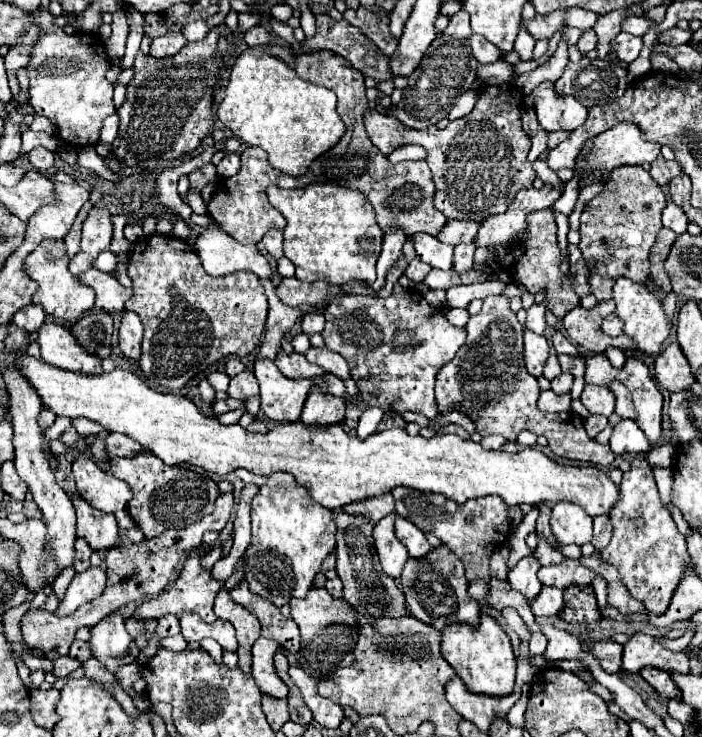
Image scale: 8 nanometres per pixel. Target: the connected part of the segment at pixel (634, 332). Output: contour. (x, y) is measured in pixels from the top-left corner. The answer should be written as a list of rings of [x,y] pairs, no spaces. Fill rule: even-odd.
[[[617,279],[615,287],[613,287],[613,301],[617,303],[615,315],[625,321],[623,331],[637,341],[639,351],[643,351],[647,355],[659,353],[661,345],[665,343],[665,339],[671,333],[671,321],[667,319],[667,315],[663,311],[663,305],[659,303],[657,295],[647,285],[627,281],[627,279]]]

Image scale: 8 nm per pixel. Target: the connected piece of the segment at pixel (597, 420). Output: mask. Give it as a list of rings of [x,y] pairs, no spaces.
[[[589,415],[589,419],[585,421],[585,431],[591,439],[597,437],[599,431],[603,431],[607,427],[607,417],[605,415]]]

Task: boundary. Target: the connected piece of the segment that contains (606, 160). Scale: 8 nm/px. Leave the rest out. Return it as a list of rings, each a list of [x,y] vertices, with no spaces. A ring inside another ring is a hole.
[[[619,123],[607,131],[603,131],[601,135],[597,135],[593,139],[593,145],[587,149],[584,157],[578,157],[575,167],[579,171],[579,180],[587,179],[587,177],[597,177],[597,183],[607,183],[609,179],[605,179],[605,173],[611,175],[611,171],[619,165],[641,165],[643,161],[647,163],[653,163],[655,157],[659,155],[661,151],[661,145],[657,143],[647,143],[643,137],[641,137],[641,131],[637,125],[633,123]]]

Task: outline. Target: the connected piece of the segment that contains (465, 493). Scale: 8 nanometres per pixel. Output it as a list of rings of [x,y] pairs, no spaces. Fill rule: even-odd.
[[[19,355],[17,367],[23,369],[43,405],[55,415],[69,419],[87,417],[109,431],[125,433],[155,453],[165,465],[189,463],[221,477],[235,469],[247,469],[257,475],[271,475],[275,471],[291,473],[327,509],[339,509],[351,501],[383,495],[397,485],[443,493],[457,503],[485,495],[499,495],[507,505],[571,501],[593,517],[607,515],[619,499],[617,485],[597,467],[559,465],[535,447],[519,453],[487,451],[479,443],[461,439],[459,435],[437,433],[425,439],[421,435],[411,437],[405,429],[389,429],[359,439],[347,435],[341,425],[303,427],[303,423],[285,423],[269,433],[253,433],[241,425],[221,425],[215,417],[203,415],[191,399],[159,393],[131,371],[115,369],[111,373],[84,375],[47,365],[31,355]]]

